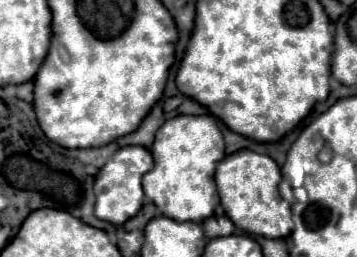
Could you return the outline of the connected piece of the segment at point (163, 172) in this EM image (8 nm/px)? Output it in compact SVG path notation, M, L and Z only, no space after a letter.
M177 115L161 125L161 129L155 135L155 143L151 147L155 167L143 175L143 191L145 195L155 203L155 207L165 217L175 217L175 221L195 221L203 223L207 217L215 213L219 207L219 195L215 187L215 165L225 157L225 143L223 135L219 131L217 119L213 115Z

